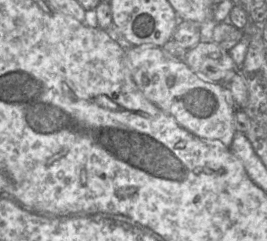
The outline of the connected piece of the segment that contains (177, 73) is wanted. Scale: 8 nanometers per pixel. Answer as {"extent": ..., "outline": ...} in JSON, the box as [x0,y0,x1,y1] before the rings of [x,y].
{"extent":[125,45,237,149],"outline":[[[126,45],[125,54],[134,84],[150,103],[198,138],[230,149],[237,131],[236,111],[219,82],[212,82],[200,76],[184,61],[166,53],[162,47]]]}

